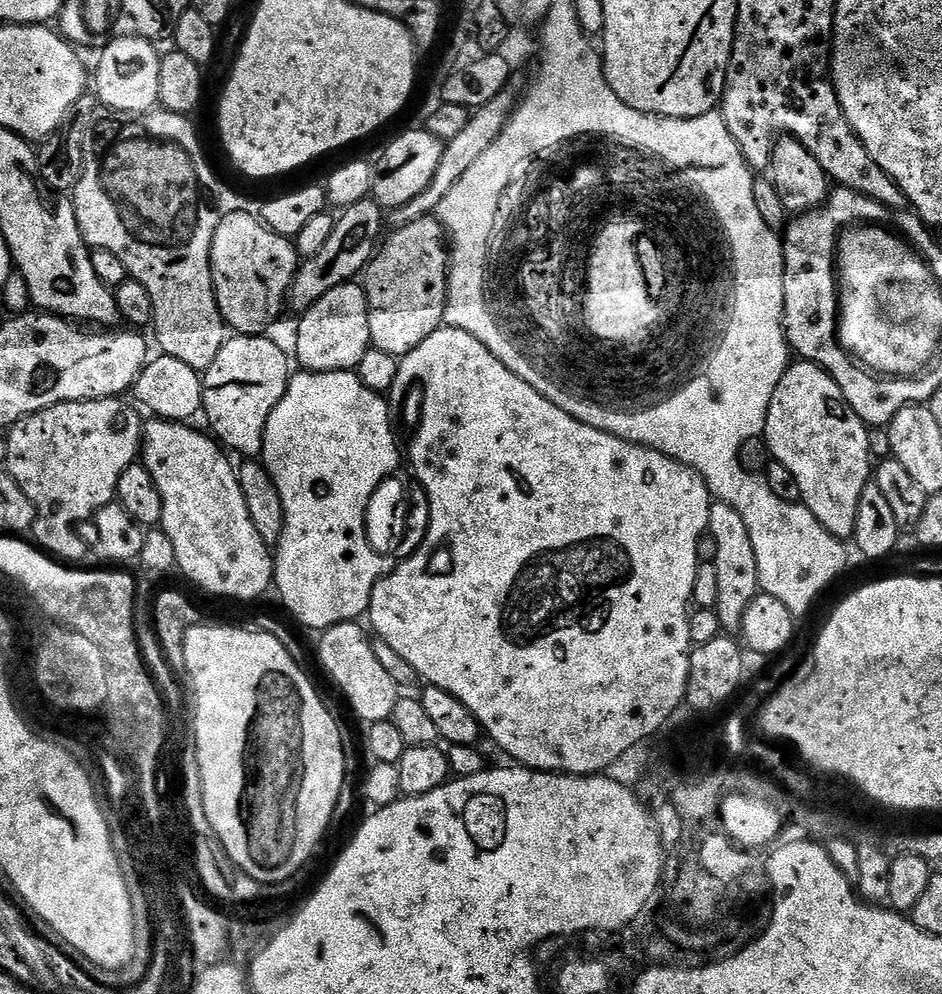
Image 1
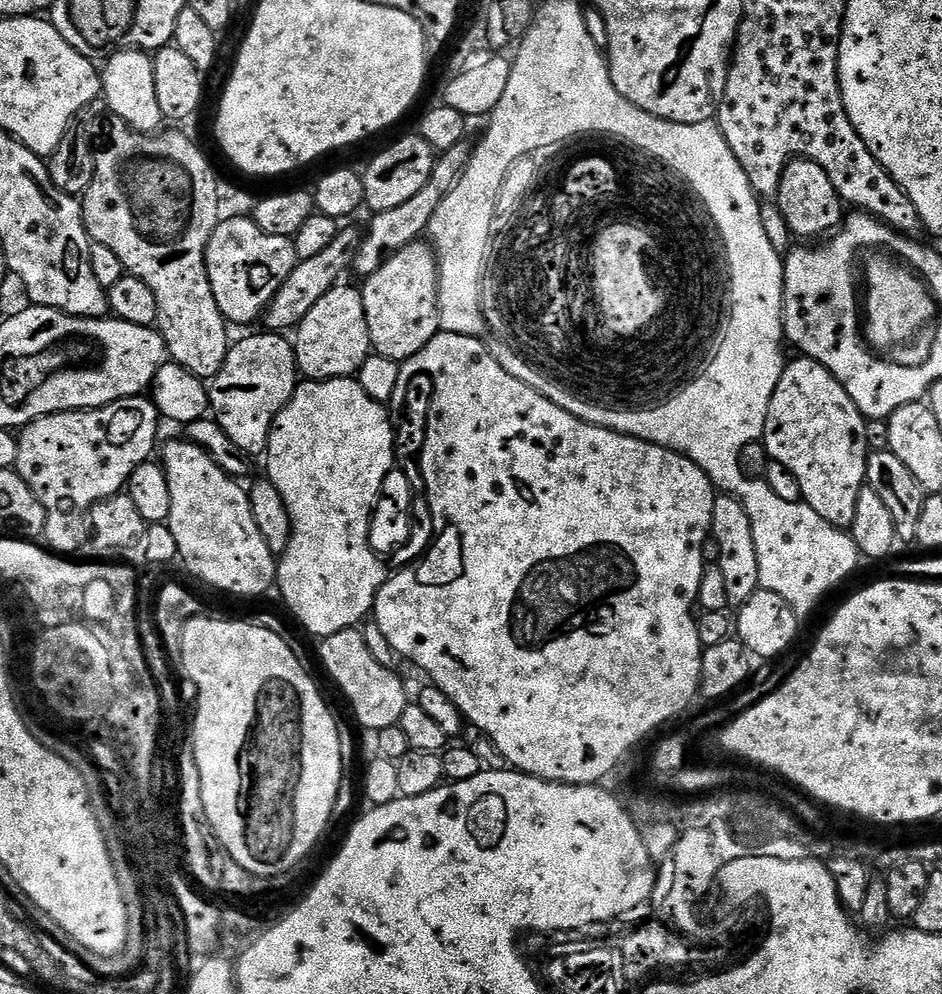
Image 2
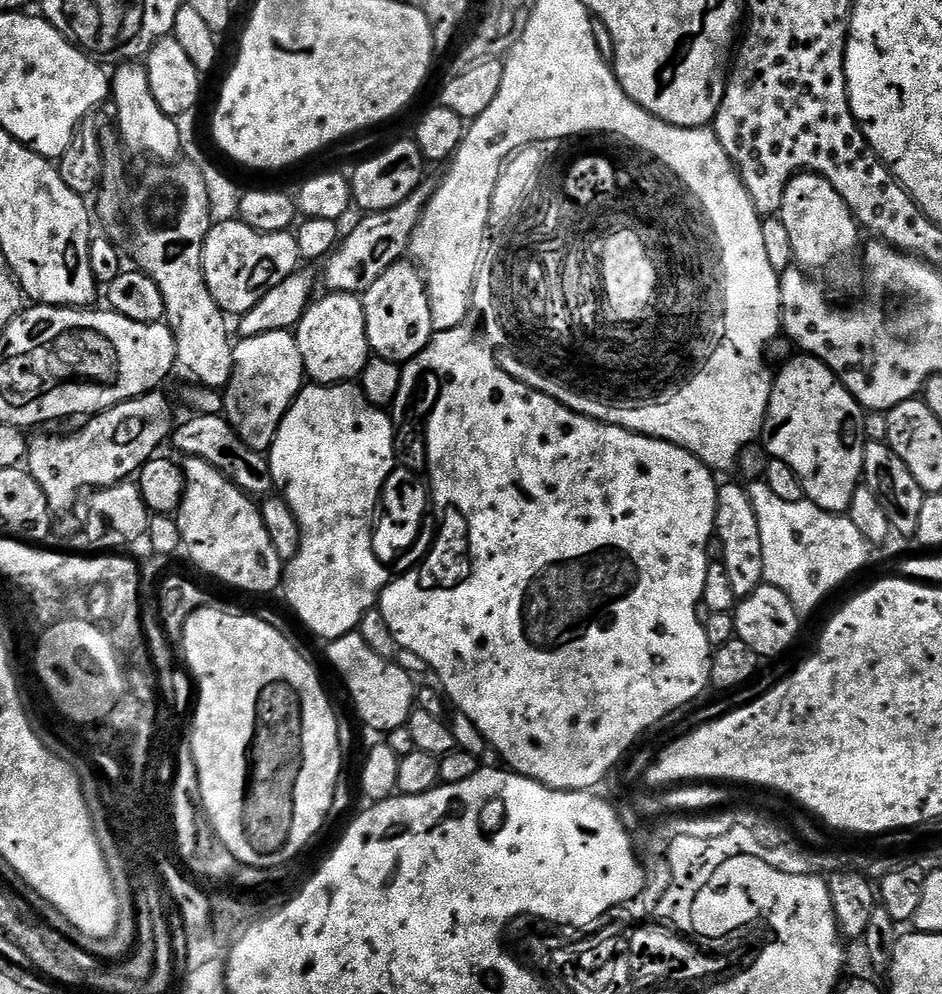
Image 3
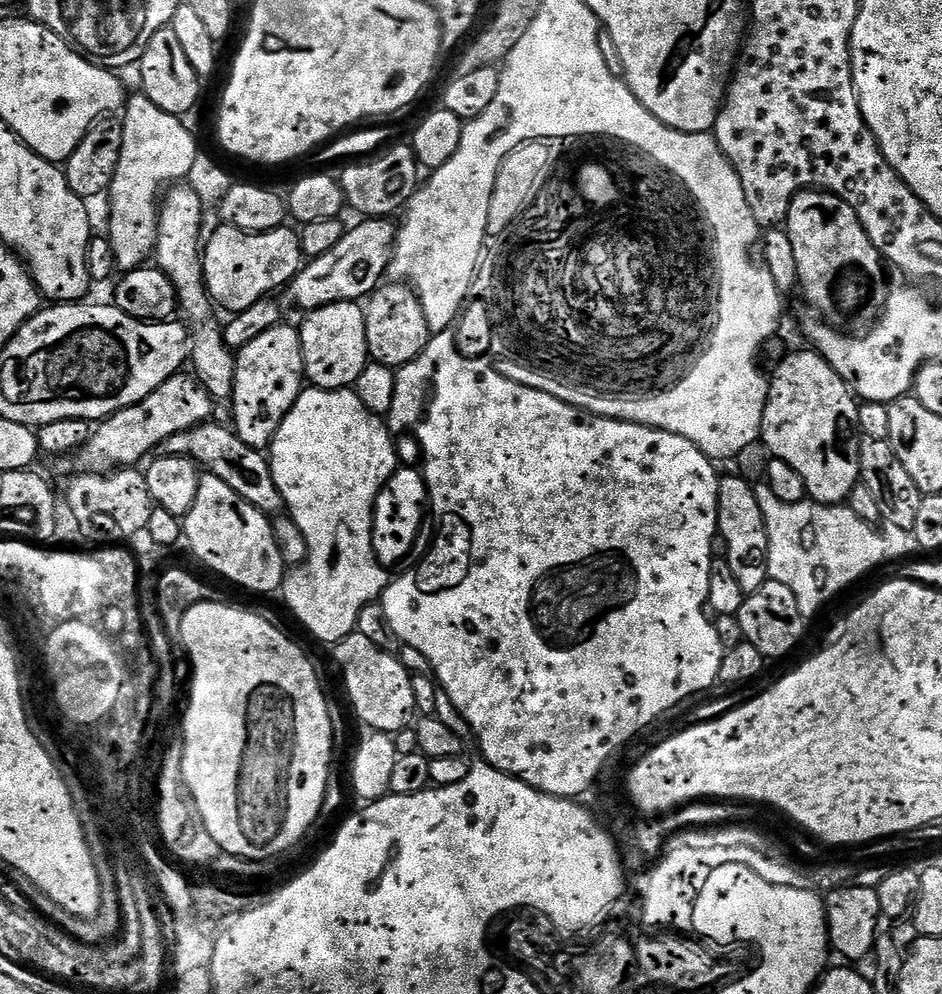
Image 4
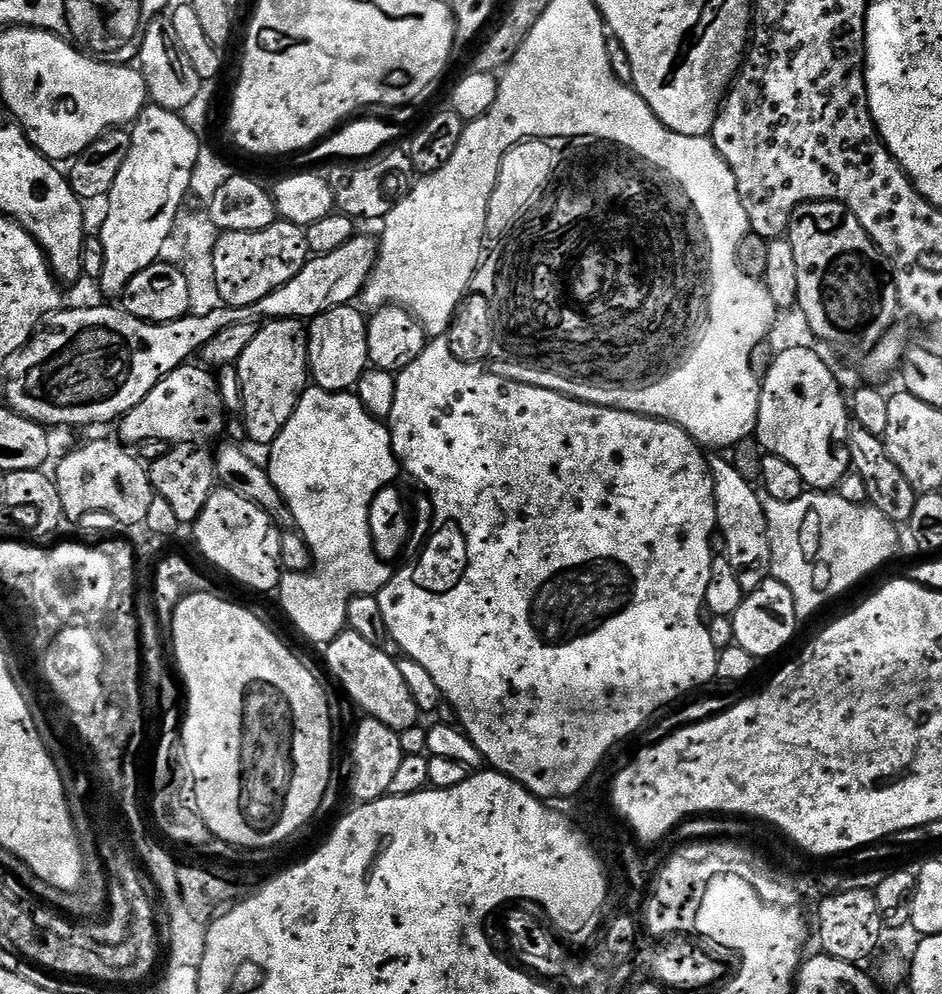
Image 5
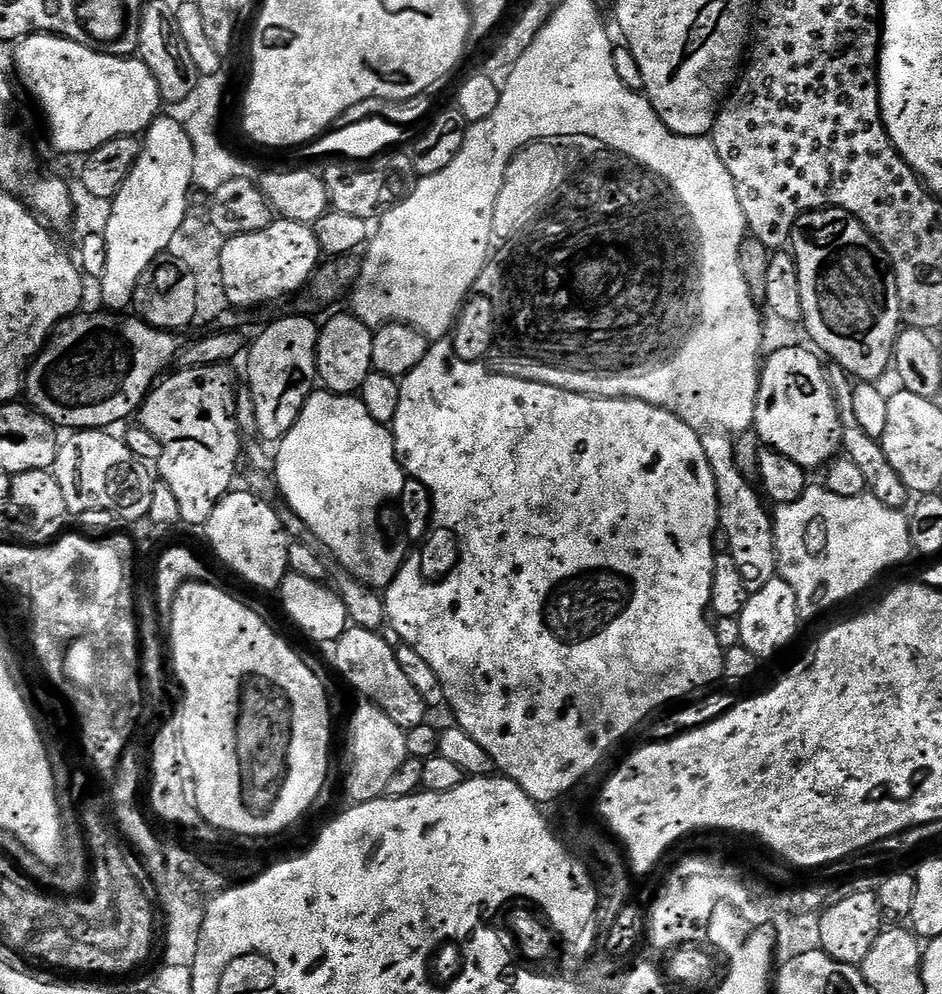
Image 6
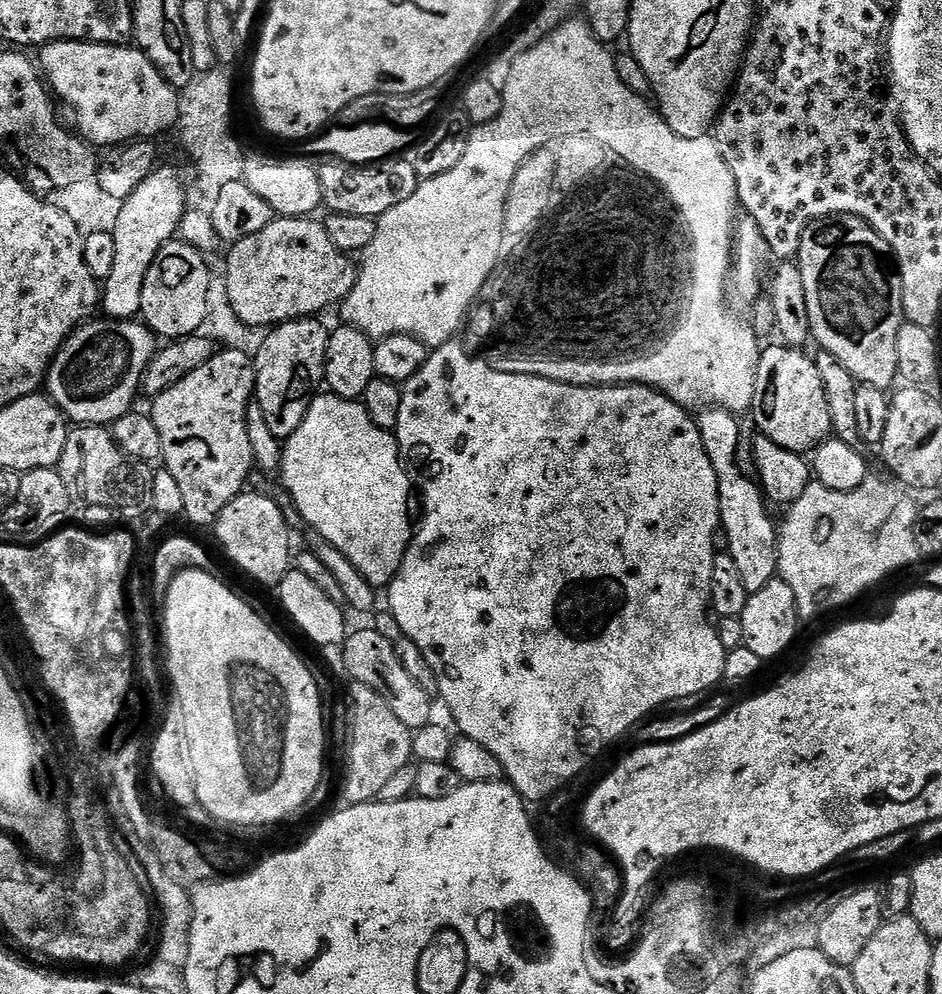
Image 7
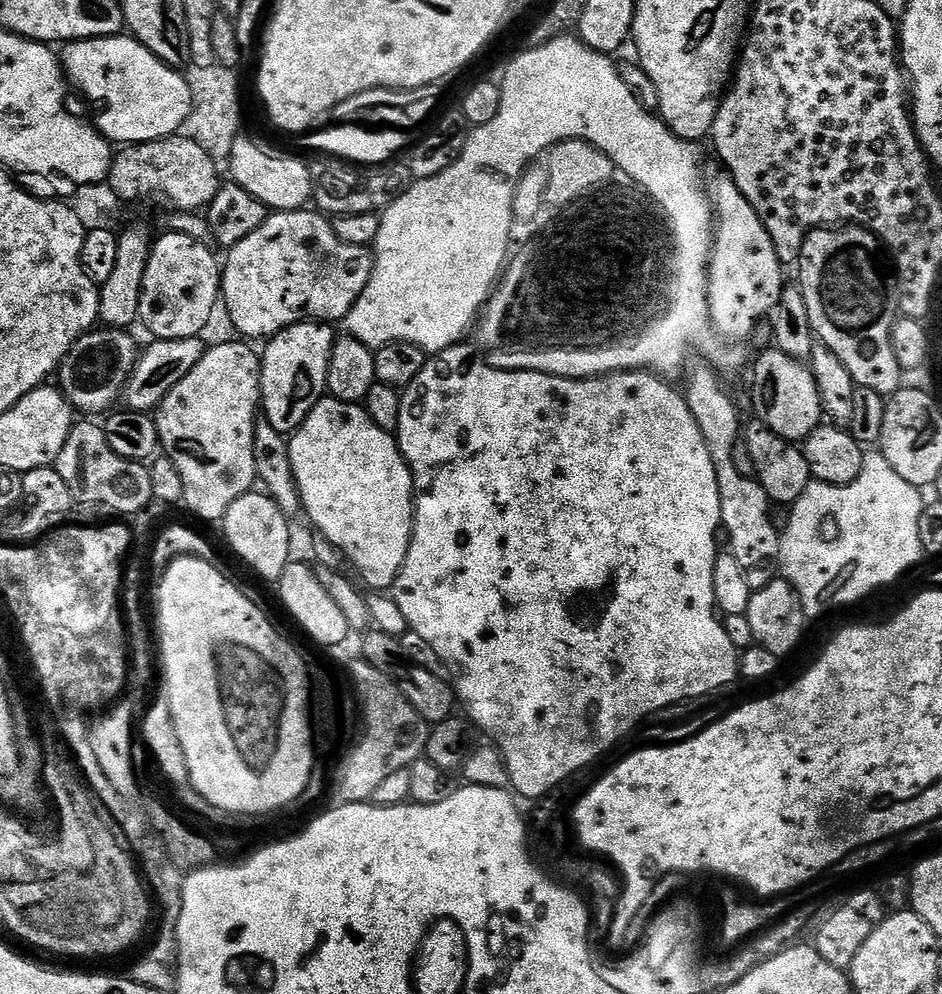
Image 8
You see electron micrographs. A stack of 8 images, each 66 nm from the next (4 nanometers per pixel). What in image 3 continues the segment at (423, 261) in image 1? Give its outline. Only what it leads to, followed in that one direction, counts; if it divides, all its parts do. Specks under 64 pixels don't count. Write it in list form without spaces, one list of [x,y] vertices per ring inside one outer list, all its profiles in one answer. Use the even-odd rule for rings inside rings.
[[[401,262],[390,266],[374,286],[362,293],[366,314],[366,334],[368,347],[373,353],[387,360],[407,362],[424,349],[434,335],[432,311],[428,287],[424,284],[424,274],[412,262]]]

